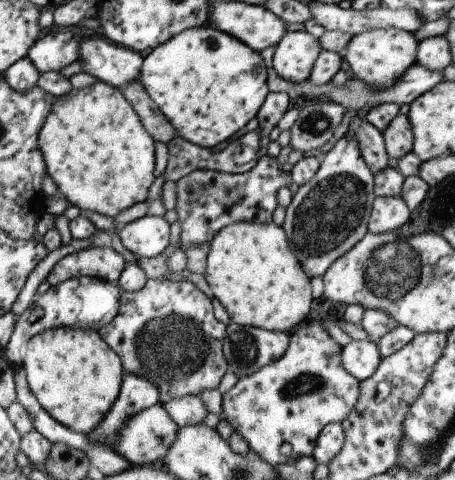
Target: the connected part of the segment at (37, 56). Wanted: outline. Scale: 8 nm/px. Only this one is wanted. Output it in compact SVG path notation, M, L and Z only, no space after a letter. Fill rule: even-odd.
M71 30L43 34L27 50L26 57L39 73L59 72L78 58L79 33Z

